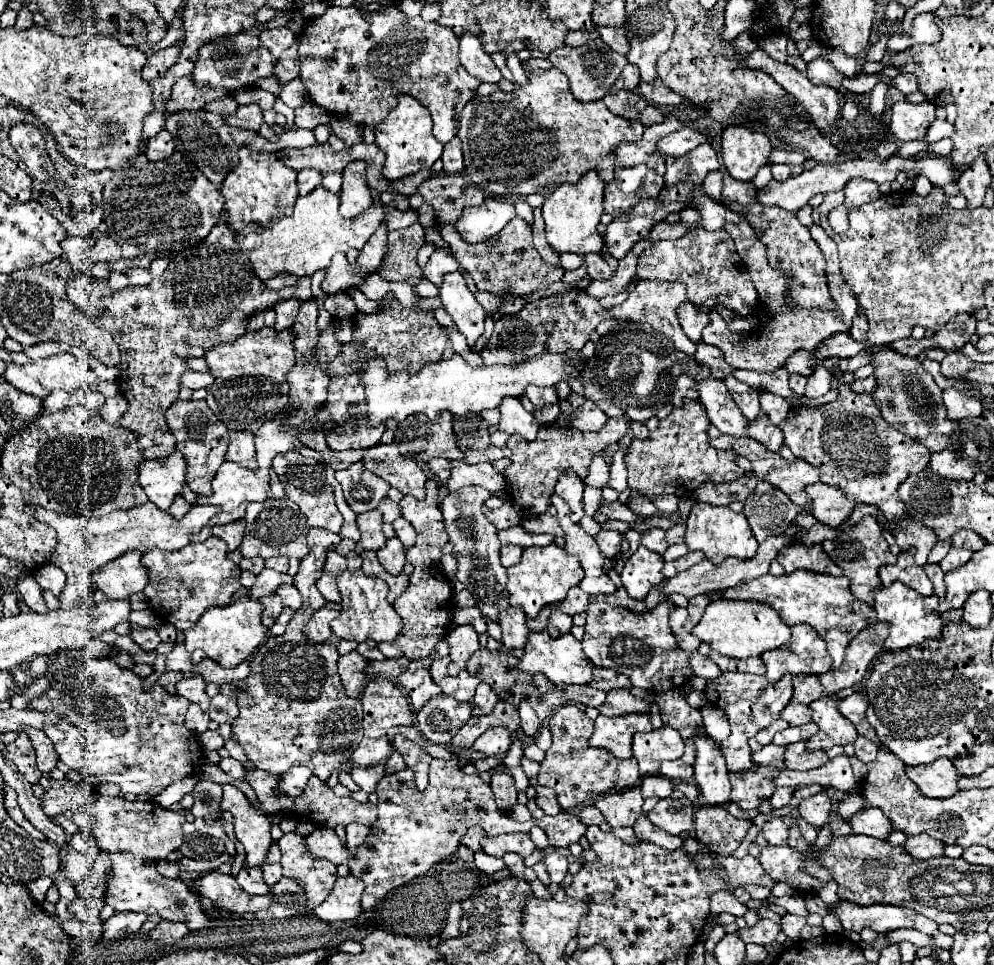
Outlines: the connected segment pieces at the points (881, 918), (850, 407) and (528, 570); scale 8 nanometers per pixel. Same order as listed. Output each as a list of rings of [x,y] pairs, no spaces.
[[[840,900],[834,910],[844,926],[844,930],[860,932],[864,926],[870,926],[876,932],[888,934],[898,928],[914,928],[922,934],[934,934],[938,924],[928,920],[926,916],[914,912],[912,908],[890,906],[890,904],[874,904],[874,906],[858,906],[854,902]]]
[[[832,368],[832,374],[840,378],[838,398],[834,402],[816,408],[792,408],[780,430],[784,432],[784,444],[796,458],[820,468],[820,480],[830,486],[838,486],[846,496],[856,502],[872,504],[884,512],[890,522],[898,522],[906,514],[902,500],[898,498],[898,486],[910,474],[922,472],[930,462],[930,452],[918,440],[890,428],[882,420],[874,398],[866,392],[856,394],[842,382],[842,370]]]
[[[556,544],[548,546],[532,546],[524,548],[522,560],[516,566],[508,568],[508,592],[510,606],[520,606],[528,618],[536,618],[540,608],[546,604],[558,604],[566,598],[572,586],[578,586],[582,580],[582,566],[578,564],[578,556],[568,556],[564,548]]]

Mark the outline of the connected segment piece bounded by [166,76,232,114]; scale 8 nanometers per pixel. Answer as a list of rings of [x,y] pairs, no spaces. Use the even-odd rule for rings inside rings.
[[[184,76],[172,86],[172,96],[166,102],[166,114],[178,110],[202,110],[208,102],[214,102],[226,94],[232,94],[226,88],[198,88],[192,76]]]

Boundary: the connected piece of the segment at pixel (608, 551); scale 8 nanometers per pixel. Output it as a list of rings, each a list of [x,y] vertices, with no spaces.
[[[600,530],[598,536],[596,536],[596,542],[598,542],[602,554],[606,558],[612,558],[612,556],[616,556],[620,552],[622,538],[624,538],[624,534],[618,532],[618,530]]]

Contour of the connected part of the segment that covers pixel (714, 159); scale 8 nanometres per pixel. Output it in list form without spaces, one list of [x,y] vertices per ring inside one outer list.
[[[702,144],[690,150],[686,156],[666,156],[666,184],[676,184],[680,180],[702,182],[704,176],[712,170],[718,170],[718,156],[710,144]]]

